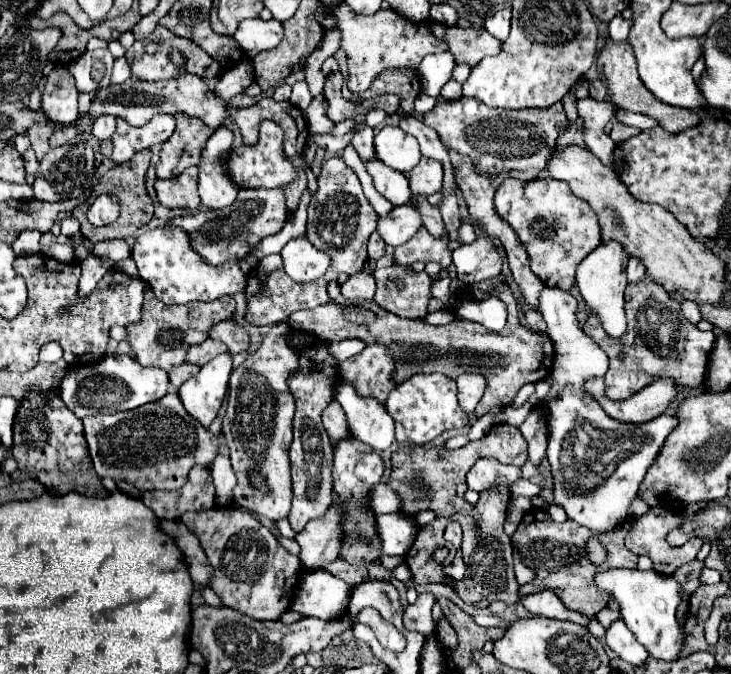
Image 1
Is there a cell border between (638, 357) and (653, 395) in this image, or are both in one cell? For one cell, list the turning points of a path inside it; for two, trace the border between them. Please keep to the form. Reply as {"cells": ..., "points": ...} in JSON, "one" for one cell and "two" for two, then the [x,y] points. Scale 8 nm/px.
{"cells":"two","points":[[613,400],[624,401],[629,399],[629,397],[632,397],[641,389],[648,387],[653,381],[658,381],[659,379],[672,379],[679,389]]}

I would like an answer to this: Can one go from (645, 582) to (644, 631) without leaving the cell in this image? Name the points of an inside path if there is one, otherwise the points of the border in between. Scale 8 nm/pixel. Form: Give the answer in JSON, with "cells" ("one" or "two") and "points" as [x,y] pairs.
{"cells":"one","points":[[646,607]]}

